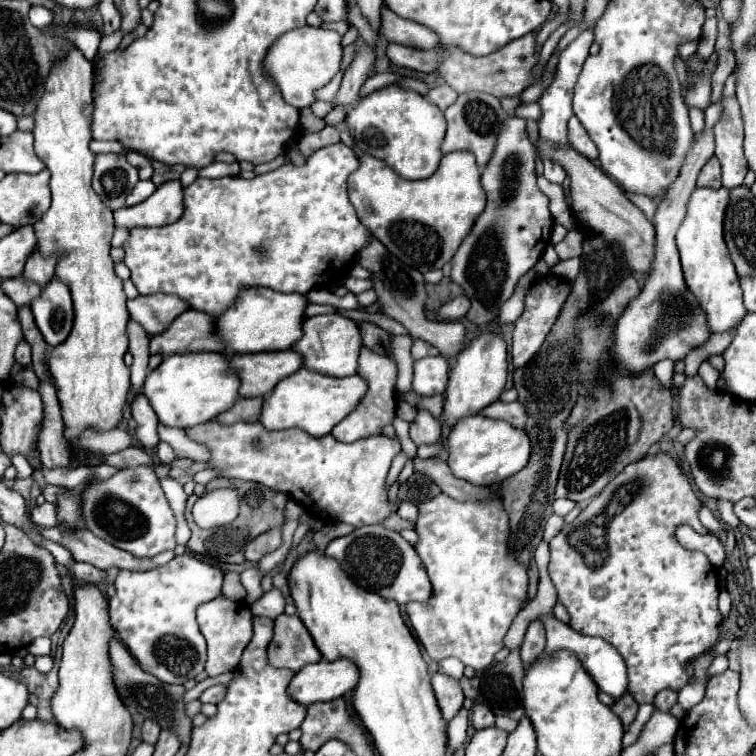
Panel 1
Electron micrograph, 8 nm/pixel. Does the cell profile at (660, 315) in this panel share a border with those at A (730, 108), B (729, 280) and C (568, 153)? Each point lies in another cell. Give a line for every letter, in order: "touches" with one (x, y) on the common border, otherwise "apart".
A: touches (714, 127)
B: touches (682, 269)
C: touches (654, 246)

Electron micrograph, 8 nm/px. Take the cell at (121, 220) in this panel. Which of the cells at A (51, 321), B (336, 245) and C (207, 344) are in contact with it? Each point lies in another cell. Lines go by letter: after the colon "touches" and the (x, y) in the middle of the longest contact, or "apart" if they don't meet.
A: apart
B: touches (165, 224)
C: apart

